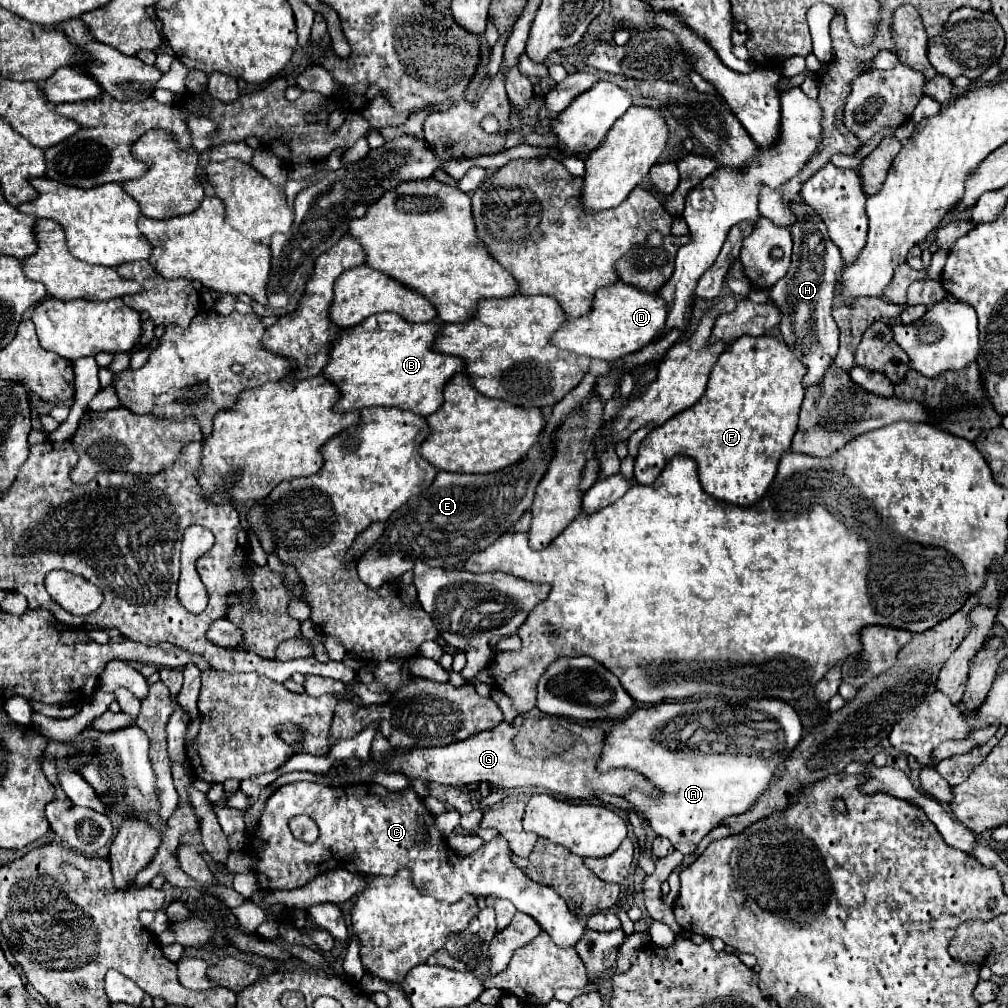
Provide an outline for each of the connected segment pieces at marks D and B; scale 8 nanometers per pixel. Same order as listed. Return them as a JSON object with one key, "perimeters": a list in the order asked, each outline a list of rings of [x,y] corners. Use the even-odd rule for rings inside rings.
{"perimeters":[[[[620,280],[616,284],[600,288],[594,296],[594,308],[586,316],[570,320],[558,332],[554,332],[552,342],[562,350],[614,362],[654,342],[662,334],[666,318],[668,318],[668,304],[662,296],[658,296],[656,292],[640,290],[632,284],[624,284]]],[[[382,312],[366,318],[358,326],[350,326],[342,330],[342,336],[334,342],[334,352],[330,352],[330,364],[326,364],[326,370],[322,372],[328,380],[332,380],[340,392],[342,398],[334,406],[336,412],[352,412],[362,410],[368,406],[396,406],[402,410],[410,410],[420,416],[430,416],[442,406],[442,392],[446,382],[464,368],[464,360],[458,356],[444,356],[442,352],[434,350],[436,334],[444,322],[430,320],[430,322],[408,322],[402,320],[400,314],[394,312]]]]}

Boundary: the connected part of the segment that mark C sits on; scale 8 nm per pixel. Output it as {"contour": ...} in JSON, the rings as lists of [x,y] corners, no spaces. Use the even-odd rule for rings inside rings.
{"contour":[[[312,782],[284,784],[278,790],[274,790],[274,794],[266,802],[266,810],[262,814],[260,828],[256,834],[252,834],[252,840],[250,840],[250,852],[260,858],[256,874],[258,874],[258,882],[260,882],[262,890],[266,890],[266,884],[270,890],[300,888],[300,886],[308,884],[314,876],[318,876],[326,870],[334,870],[334,868],[346,868],[348,872],[362,874],[362,876],[366,876],[366,874],[396,876],[396,872],[400,868],[408,868],[412,872],[414,886],[420,892],[424,892],[436,900],[454,902],[454,900],[460,900],[460,896],[464,892],[470,892],[474,896],[508,898],[516,906],[516,910],[532,916],[540,924],[540,928],[544,932],[548,932],[548,936],[552,938],[552,942],[558,948],[576,946],[576,942],[584,934],[584,926],[580,924],[580,920],[574,916],[574,912],[568,910],[566,902],[558,894],[552,892],[552,888],[526,878],[526,874],[520,872],[520,868],[516,868],[512,864],[510,846],[506,844],[506,840],[502,836],[482,844],[480,850],[476,850],[470,856],[460,856],[460,854],[448,850],[444,846],[442,834],[438,832],[438,828],[434,824],[434,816],[428,812],[428,808],[416,796],[412,786],[408,786],[400,792],[388,792],[386,788],[382,788],[378,784],[350,784],[350,786],[338,786],[338,788],[312,784]],[[298,814],[310,816],[316,822],[316,826],[320,828],[320,836],[316,842],[308,844],[308,842],[302,842],[292,836],[292,832],[288,828],[288,820]]]}

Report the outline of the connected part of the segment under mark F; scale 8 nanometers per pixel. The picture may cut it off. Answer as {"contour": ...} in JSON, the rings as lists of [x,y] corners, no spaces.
{"contour":[[[740,336],[720,354],[704,396],[642,440],[634,464],[636,482],[652,484],[672,456],[686,454],[698,462],[704,492],[734,506],[756,504],[774,480],[782,454],[790,450],[806,372],[786,342],[772,336]]]}

